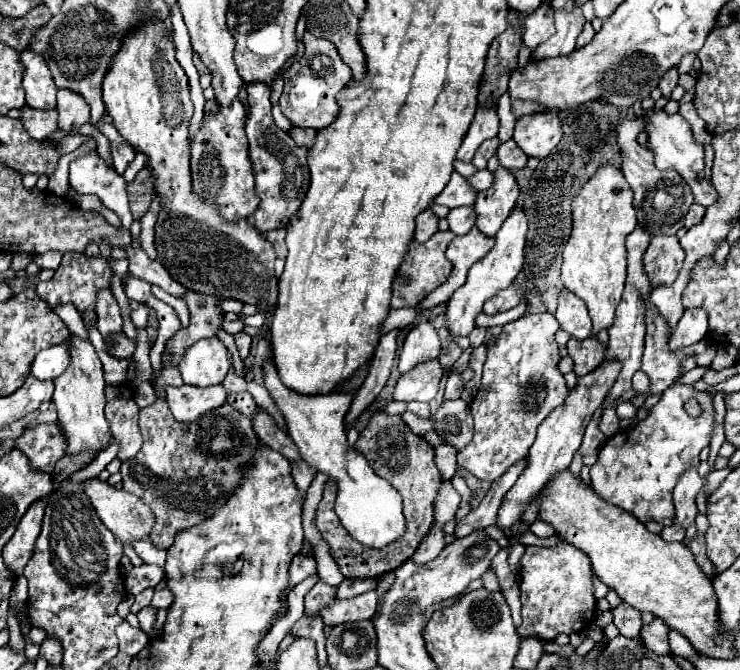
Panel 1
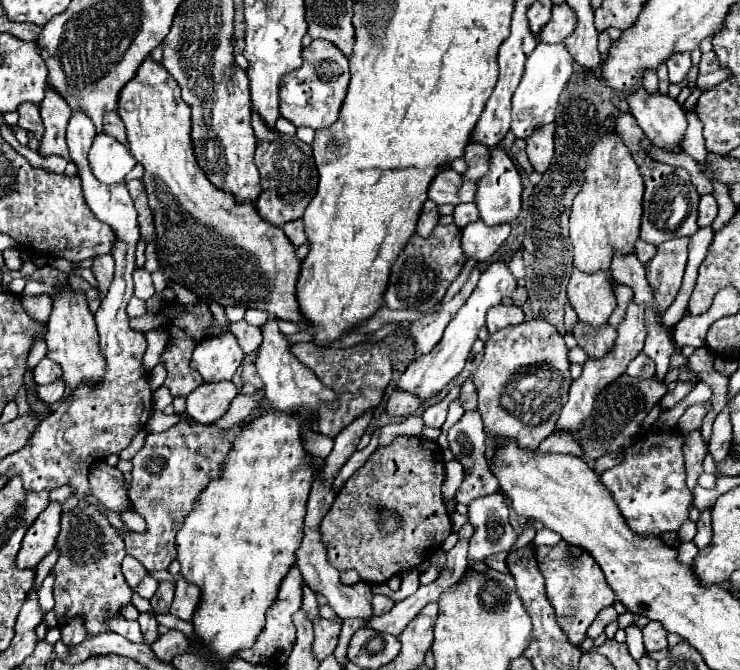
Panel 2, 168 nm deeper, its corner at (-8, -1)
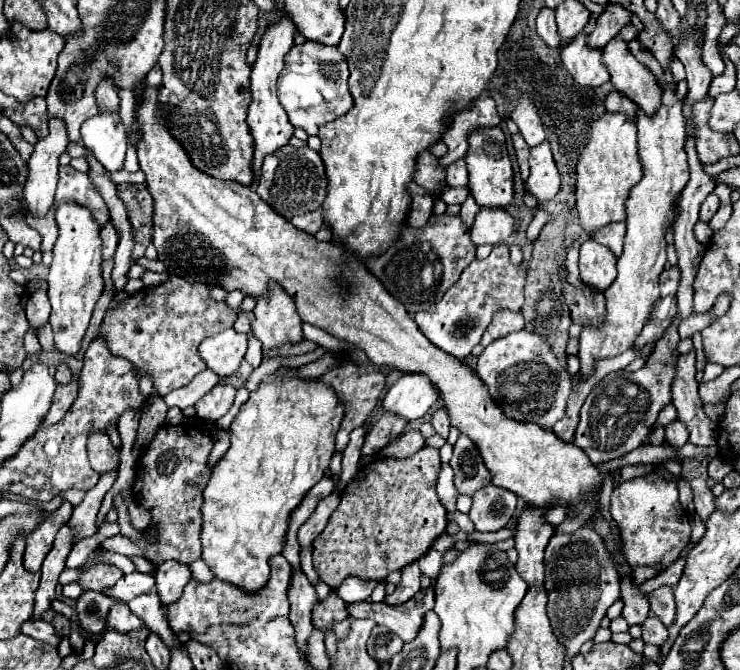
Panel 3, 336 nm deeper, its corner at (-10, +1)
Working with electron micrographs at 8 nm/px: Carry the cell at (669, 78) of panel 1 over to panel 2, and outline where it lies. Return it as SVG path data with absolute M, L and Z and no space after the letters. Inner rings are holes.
M689 53L671 55L671 59L667 59L667 67L669 67L669 81L671 83L683 81L687 77L689 69L691 69L691 57L689 57Z

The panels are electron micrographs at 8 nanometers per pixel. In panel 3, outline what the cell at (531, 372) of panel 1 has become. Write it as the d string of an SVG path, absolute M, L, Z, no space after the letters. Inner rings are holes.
M521 329L489 343L479 355L475 373L487 385L489 395L509 419L551 429L565 417L573 377L555 357L547 339L535 331Z

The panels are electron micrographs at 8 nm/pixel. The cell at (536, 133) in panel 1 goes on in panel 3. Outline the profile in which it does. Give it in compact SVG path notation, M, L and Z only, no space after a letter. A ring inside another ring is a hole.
M543 141L541 145L531 149L529 163L531 163L531 175L525 181L527 191L533 193L539 201L553 199L555 193L559 191L561 177L559 177L559 171L555 167L551 147L547 141Z

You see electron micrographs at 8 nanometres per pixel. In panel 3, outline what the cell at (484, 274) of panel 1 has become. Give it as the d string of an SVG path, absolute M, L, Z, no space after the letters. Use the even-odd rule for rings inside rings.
M405 373L393 383L383 399L389 413L401 415L407 421L423 417L439 401L439 389L423 373Z

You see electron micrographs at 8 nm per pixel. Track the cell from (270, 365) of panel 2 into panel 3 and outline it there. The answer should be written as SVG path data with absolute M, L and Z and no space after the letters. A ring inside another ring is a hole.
M271 285L271 293L261 297L253 309L253 333L263 343L263 349L277 349L285 343L301 343L301 319L295 311L295 303L279 285Z

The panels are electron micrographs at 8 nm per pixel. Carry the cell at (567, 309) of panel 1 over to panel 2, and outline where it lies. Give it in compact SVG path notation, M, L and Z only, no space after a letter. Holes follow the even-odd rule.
M573 267L567 293L579 321L593 327L601 327L603 323L607 323L617 305L613 287L609 287L609 279L605 279L601 271L597 271L597 275L585 275L583 271L577 271L577 267Z

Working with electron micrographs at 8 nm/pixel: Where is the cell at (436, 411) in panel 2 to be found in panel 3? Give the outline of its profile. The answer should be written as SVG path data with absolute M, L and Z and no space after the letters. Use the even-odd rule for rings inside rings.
M437 409L431 417L431 425L441 437L447 437L449 435L449 413L445 413L445 409Z

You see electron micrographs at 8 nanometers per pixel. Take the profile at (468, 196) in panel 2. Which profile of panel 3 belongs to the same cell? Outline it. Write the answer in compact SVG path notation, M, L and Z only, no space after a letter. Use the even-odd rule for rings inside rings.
M447 187L443 193L441 193L441 199L447 203L447 205L461 205L469 195L469 187Z

